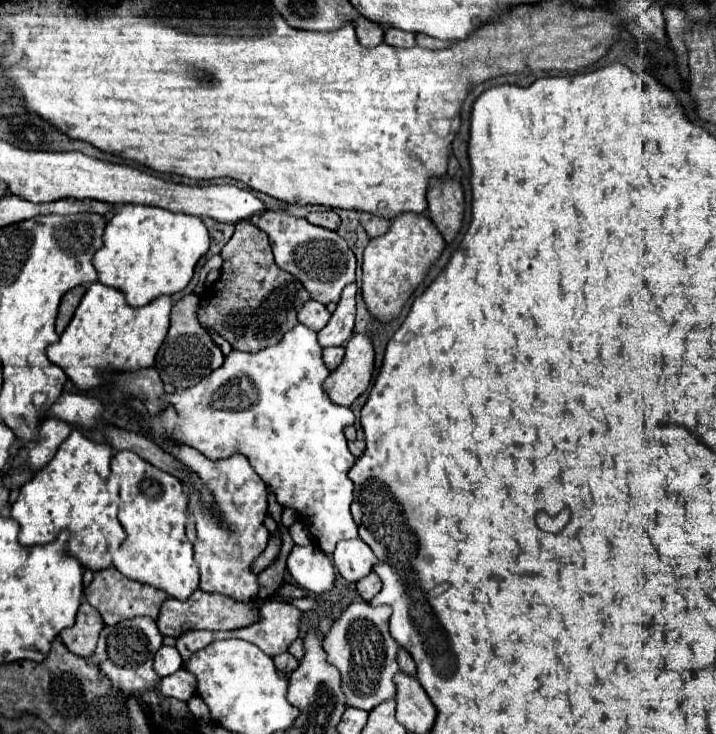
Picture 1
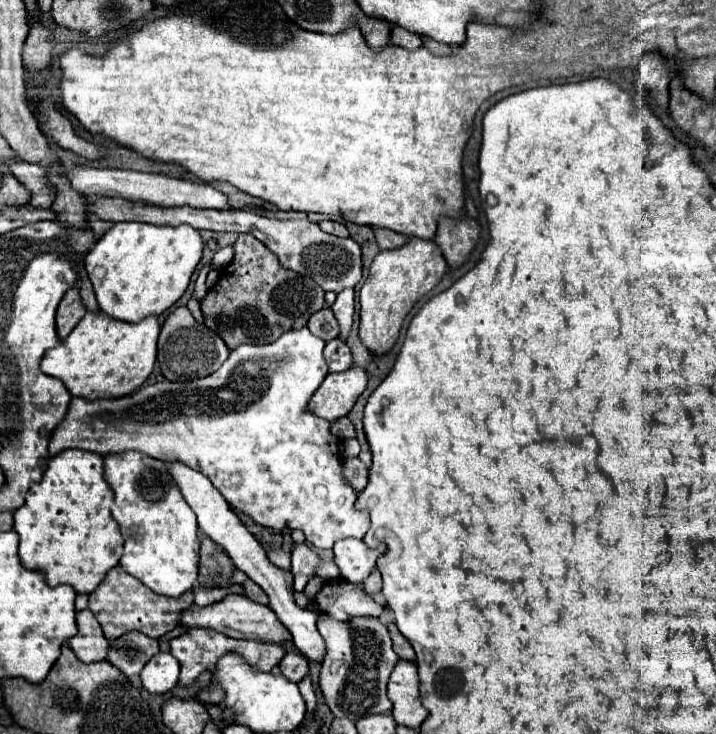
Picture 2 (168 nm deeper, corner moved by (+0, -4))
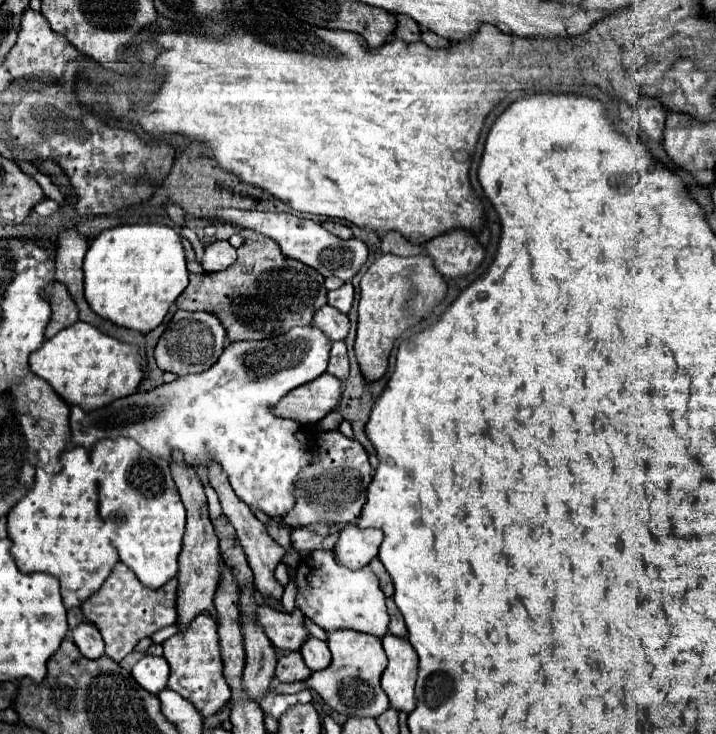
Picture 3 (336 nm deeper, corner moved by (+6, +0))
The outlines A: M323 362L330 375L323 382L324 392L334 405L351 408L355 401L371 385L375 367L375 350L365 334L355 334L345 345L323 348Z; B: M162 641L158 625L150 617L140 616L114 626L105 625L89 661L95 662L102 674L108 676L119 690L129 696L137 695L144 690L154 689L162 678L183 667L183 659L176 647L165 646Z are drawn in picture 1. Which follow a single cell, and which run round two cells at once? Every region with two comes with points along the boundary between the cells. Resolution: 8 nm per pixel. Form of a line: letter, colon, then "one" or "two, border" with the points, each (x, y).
A: two, border (345, 345), (341, 362), (331, 371)
B: two, border (163, 645), (155, 653), (152, 660), (153, 670), (161, 678)

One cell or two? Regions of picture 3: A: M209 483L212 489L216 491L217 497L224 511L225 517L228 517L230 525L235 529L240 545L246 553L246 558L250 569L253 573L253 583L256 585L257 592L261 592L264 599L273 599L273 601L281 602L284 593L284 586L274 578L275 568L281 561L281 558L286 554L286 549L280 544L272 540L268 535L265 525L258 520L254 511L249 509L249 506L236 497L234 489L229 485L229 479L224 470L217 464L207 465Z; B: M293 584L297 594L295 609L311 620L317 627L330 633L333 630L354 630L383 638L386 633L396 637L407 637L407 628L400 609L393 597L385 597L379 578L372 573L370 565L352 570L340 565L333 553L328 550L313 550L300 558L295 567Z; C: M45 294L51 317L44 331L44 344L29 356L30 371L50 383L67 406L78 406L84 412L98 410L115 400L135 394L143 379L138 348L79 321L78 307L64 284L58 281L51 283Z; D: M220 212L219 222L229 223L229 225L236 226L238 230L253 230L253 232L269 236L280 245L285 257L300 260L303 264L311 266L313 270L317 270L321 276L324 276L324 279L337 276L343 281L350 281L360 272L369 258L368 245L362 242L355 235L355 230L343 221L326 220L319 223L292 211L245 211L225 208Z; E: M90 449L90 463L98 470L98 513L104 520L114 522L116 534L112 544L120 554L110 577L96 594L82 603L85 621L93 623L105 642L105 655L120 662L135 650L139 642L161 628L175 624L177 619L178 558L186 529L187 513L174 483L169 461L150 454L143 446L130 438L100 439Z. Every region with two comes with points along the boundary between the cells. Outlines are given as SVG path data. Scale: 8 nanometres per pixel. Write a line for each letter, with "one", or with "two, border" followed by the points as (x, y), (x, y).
A: one
B: two, border (387, 597), (385, 603), (389, 616), (388, 632)
C: two, border (78, 321), (61, 330), (45, 339)
D: two, border (321, 223), (322, 226), (343, 239), (349, 239), (354, 236)
E: two, border (121, 562), (148, 587), (160, 587), (172, 577), (176, 577)

